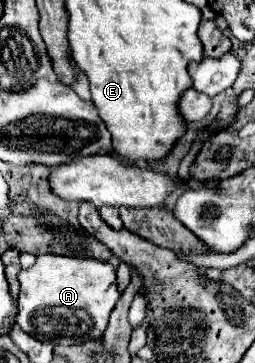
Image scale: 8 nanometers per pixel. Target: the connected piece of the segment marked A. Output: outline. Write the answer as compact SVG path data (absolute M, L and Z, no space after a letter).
M38 255L30 269L18 273L18 325L42 343L84 345L100 337L108 325L114 303L120 299L116 269L102 261L84 261L62 255Z

